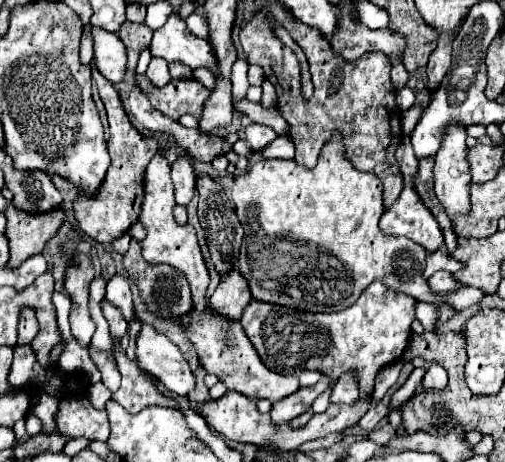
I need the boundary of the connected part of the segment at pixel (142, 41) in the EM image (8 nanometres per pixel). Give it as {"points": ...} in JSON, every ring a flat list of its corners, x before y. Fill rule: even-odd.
{"points":[[125,21,125,23,119,27,117,37,123,39,123,43,125,43,125,47,127,47,127,57,129,57,129,63,131,63,129,71,131,71,131,73,135,73,135,65,137,65,137,59,139,59,141,49,151,43,151,35,153,35,153,31,151,31,145,23,137,25,137,23]]}

